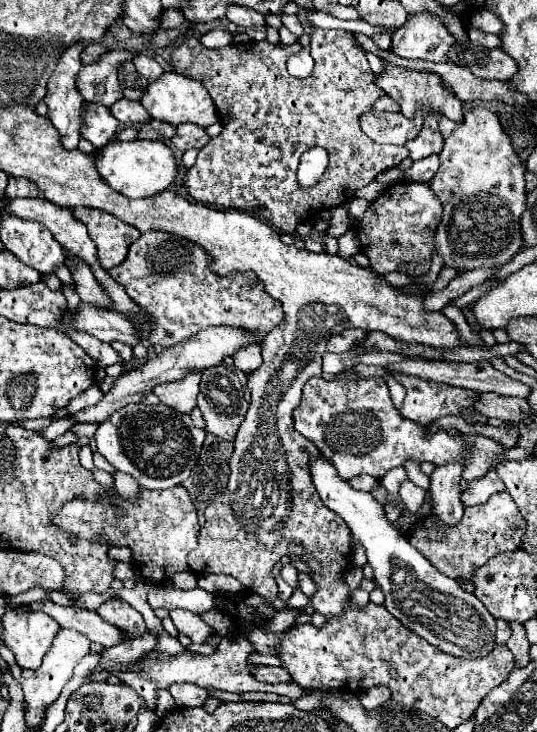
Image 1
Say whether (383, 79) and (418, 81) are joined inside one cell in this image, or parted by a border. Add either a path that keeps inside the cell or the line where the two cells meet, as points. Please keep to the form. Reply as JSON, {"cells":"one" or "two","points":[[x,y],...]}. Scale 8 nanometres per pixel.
{"cells":"one","points":[[412,78]]}

